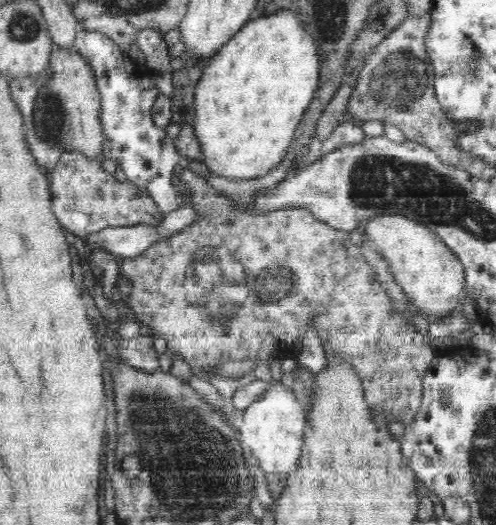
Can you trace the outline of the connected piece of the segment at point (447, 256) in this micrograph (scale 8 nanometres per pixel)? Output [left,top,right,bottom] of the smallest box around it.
[364,214,465,317]

